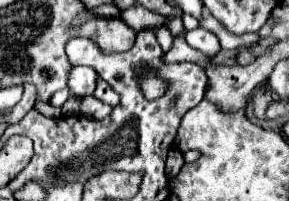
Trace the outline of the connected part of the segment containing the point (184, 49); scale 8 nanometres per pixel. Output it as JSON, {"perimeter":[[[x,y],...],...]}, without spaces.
{"perimeter":[[[182,34],[174,38],[174,44],[172,44],[172,48],[164,54],[164,60],[166,60],[166,62],[192,62],[192,64],[200,66],[202,70],[206,70],[208,64],[210,64],[210,58],[202,56],[200,50],[194,50],[192,46],[188,46]]]}

